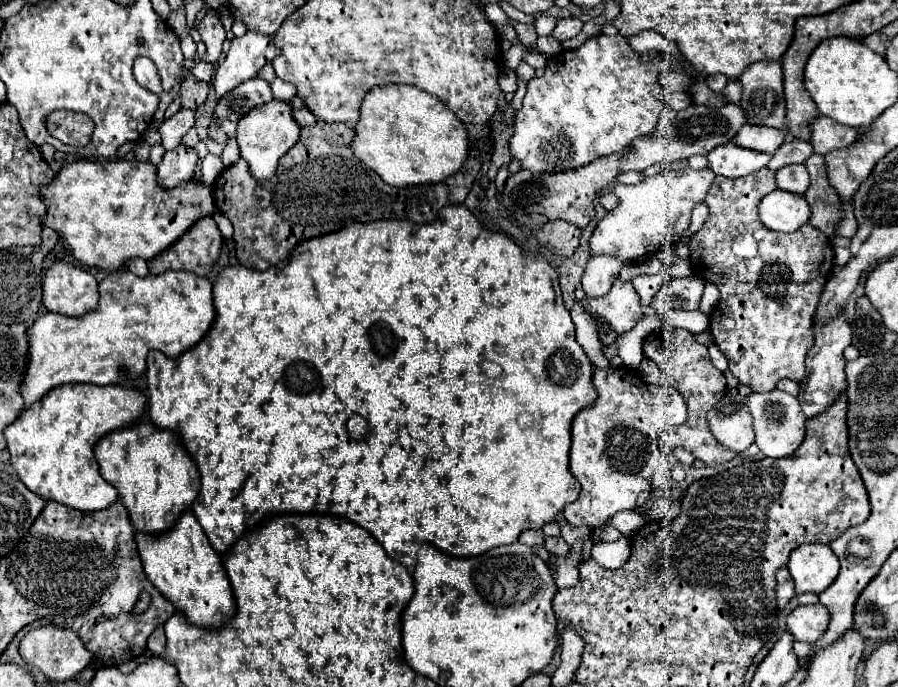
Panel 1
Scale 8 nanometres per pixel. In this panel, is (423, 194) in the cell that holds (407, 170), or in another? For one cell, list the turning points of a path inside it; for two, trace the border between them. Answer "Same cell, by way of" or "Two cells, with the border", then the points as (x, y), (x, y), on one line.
Two cells, with the border (356, 154), (358, 159), (361, 159), (370, 169), (373, 169), (387, 184), (396, 187), (443, 183), (448, 177), (458, 173), (467, 161)

